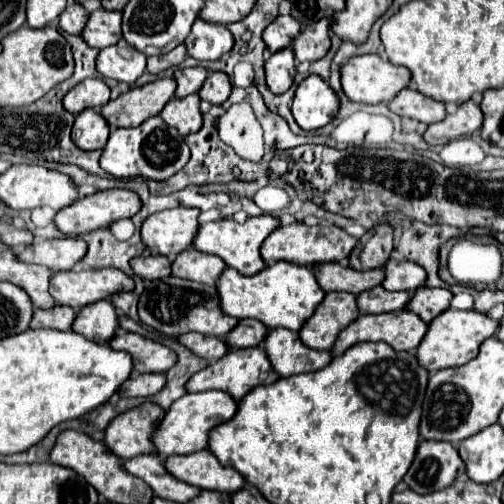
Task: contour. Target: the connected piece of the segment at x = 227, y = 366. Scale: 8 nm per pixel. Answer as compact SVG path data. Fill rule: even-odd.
M240 348L240 350L230 350L224 358L216 360L214 364L210 364L208 368L196 372L188 384L186 390L188 392L206 392L206 390L222 390L228 392L236 402L240 402L252 388L256 386L264 386L264 384L274 384L278 380L278 372L274 372L266 352L262 348Z

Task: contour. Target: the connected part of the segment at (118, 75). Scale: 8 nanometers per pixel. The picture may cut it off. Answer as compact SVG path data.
M120 40L118 44L100 50L96 58L96 70L104 78L134 84L136 78L140 78L146 70L146 54L126 44L126 40Z

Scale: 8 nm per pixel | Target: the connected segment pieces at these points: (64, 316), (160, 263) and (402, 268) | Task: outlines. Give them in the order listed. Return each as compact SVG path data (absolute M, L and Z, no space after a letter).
M54 306L50 310L36 310L30 322L30 328L56 328L56 330L70 330L72 322L76 320L76 310L66 306Z
M136 256L132 260L132 270L144 280L162 280L170 276L170 264L168 256Z
M390 258L384 266L386 278L382 282L384 288L388 290L406 290L414 292L418 286L426 282L426 270L410 260L394 260Z

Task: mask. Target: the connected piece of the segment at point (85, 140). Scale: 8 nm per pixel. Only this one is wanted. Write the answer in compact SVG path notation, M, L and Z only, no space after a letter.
M86 108L76 116L76 122L72 128L72 140L78 148L82 150L104 148L108 134L110 134L108 124L96 110Z

